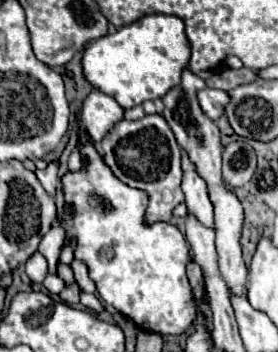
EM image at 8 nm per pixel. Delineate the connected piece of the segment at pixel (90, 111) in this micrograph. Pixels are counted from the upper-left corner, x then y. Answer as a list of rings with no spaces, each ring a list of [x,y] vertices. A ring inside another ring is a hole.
[[[92,90],[88,98],[82,104],[80,114],[80,132],[78,132],[78,144],[72,150],[68,158],[70,172],[80,170],[80,148],[84,144],[98,144],[106,132],[124,118],[124,110],[118,106],[118,102],[98,90]],[[88,136],[88,138],[86,138]]]

